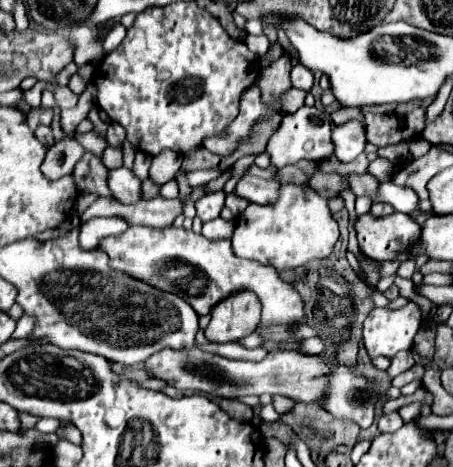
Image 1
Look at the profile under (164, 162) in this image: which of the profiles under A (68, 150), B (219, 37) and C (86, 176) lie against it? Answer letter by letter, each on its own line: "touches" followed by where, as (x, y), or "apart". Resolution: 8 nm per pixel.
A: apart
B: touches (168, 148)
C: apart

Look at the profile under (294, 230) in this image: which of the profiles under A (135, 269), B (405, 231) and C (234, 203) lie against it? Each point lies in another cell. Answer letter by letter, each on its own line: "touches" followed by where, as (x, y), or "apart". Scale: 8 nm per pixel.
A: touches (252, 258)
B: apart
C: touches (243, 211)

